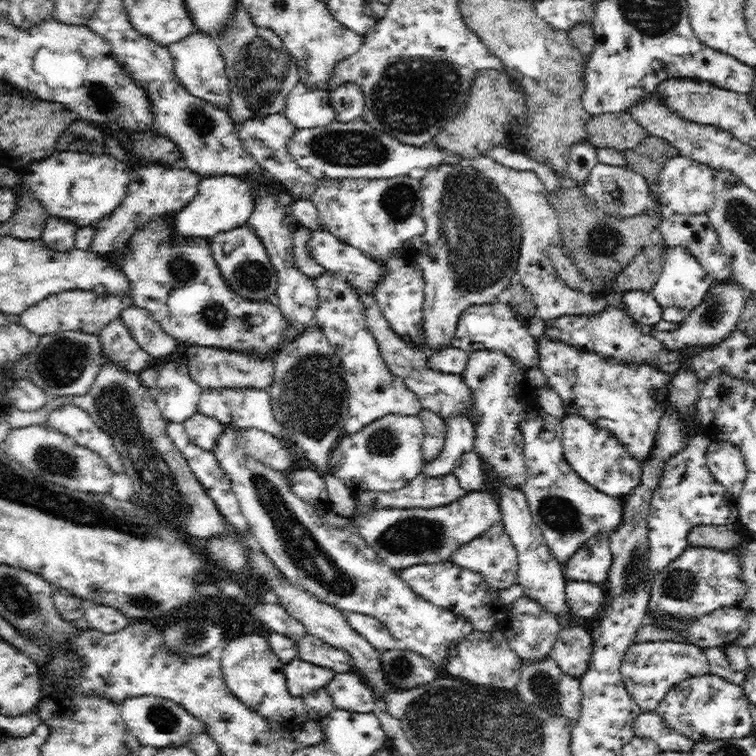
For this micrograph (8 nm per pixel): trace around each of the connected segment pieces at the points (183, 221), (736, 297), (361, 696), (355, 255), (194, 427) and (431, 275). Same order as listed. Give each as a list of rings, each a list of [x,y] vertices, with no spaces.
[[[258,172],[257,176],[234,176],[216,175],[201,178],[198,184],[196,197],[180,211],[176,211],[176,233],[181,238],[206,238],[210,240],[213,235],[220,231],[232,230],[246,224],[247,220],[255,213],[259,199],[264,195],[276,197],[282,190],[285,191],[286,185],[276,179],[267,182],[263,174]]]
[[[718,281],[713,282],[712,289],[709,290],[706,300],[702,304],[698,305],[680,324],[676,330],[669,331],[652,331],[652,325],[637,324],[634,320],[634,324],[642,329],[642,332],[652,335],[656,340],[659,340],[668,350],[673,352],[682,352],[686,350],[688,346],[699,346],[699,348],[706,348],[706,346],[716,346],[720,344],[724,338],[726,338],[730,332],[737,328],[739,322],[740,313],[742,312],[744,303],[746,302],[746,294],[743,288],[737,283],[727,282],[726,285],[721,285]]]
[[[357,672],[336,673],[326,684],[325,690],[333,700],[336,709],[356,714],[366,714],[374,710],[375,698]]]
[[[326,229],[312,230],[305,242],[305,248],[308,248],[310,255],[324,266],[326,271],[332,273],[339,280],[347,281],[352,287],[366,294],[373,294],[373,288],[380,282],[380,278],[386,274],[377,260],[370,259],[363,251],[346,244]]]
[[[197,412],[183,425],[190,442],[204,450],[212,450],[218,444],[218,440],[222,438],[224,424],[212,416]]]
[[[462,163],[458,166],[443,166],[438,169],[430,169],[426,172],[426,176],[422,178],[422,203],[423,203],[423,219],[425,222],[424,234],[416,236],[409,246],[412,248],[410,257],[415,260],[424,272],[425,281],[425,299],[423,302],[423,330],[422,341],[427,348],[428,353],[438,353],[444,348],[450,348],[452,340],[455,338],[456,332],[458,332],[458,322],[460,322],[460,316],[468,310],[472,305],[492,305],[500,301],[500,294],[504,292],[511,281],[512,276],[519,272],[518,260],[520,257],[520,250],[522,248],[521,231],[518,227],[518,220],[515,218],[508,201],[501,194],[501,192],[490,182],[490,180],[482,175],[478,170],[475,170],[469,165],[469,163]]]

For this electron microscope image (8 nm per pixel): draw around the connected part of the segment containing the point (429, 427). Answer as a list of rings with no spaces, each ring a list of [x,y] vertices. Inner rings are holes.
[[[425,407],[418,414],[424,425],[422,440],[422,454],[425,462],[435,461],[440,456],[445,443],[446,424],[438,411]]]

